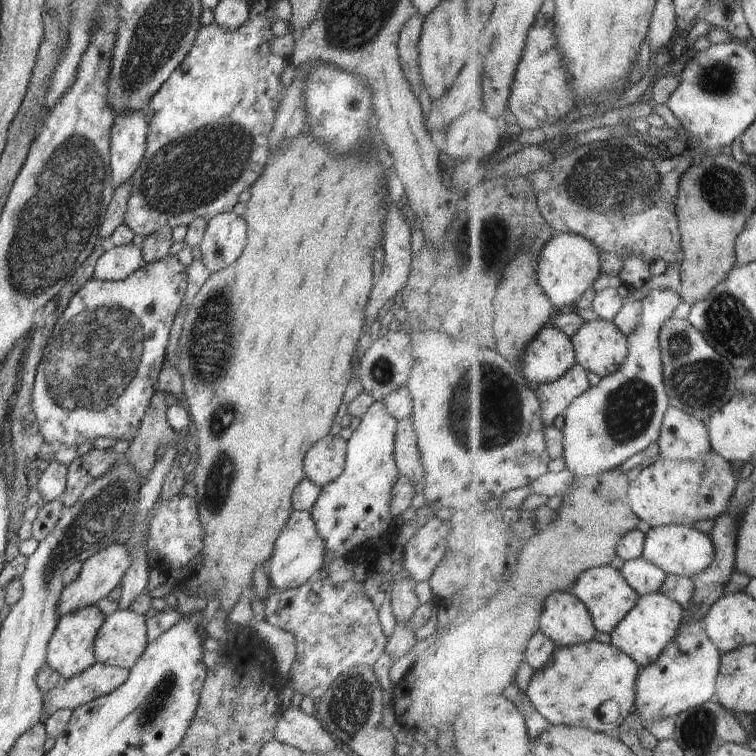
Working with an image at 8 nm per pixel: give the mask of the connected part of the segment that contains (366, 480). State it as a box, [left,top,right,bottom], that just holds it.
[310,401,399,564]

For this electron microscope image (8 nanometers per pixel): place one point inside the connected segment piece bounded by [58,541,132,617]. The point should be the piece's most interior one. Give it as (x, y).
(100, 574)

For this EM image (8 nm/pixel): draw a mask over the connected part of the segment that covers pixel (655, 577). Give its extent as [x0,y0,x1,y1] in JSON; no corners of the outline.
[621,557,669,597]

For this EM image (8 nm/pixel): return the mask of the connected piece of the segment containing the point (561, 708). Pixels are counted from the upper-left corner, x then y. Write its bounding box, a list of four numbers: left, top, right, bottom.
[527,640,643,736]

